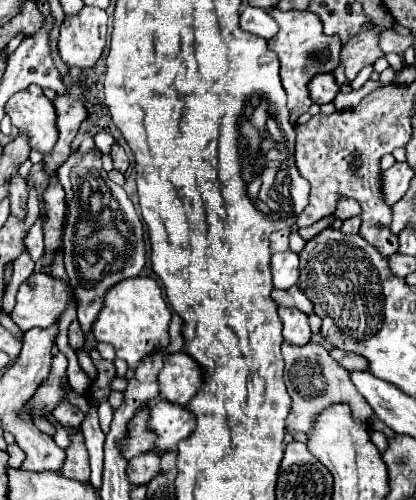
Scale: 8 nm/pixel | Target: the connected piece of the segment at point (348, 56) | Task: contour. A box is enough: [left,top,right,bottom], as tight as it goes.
[342,27,384,81]

